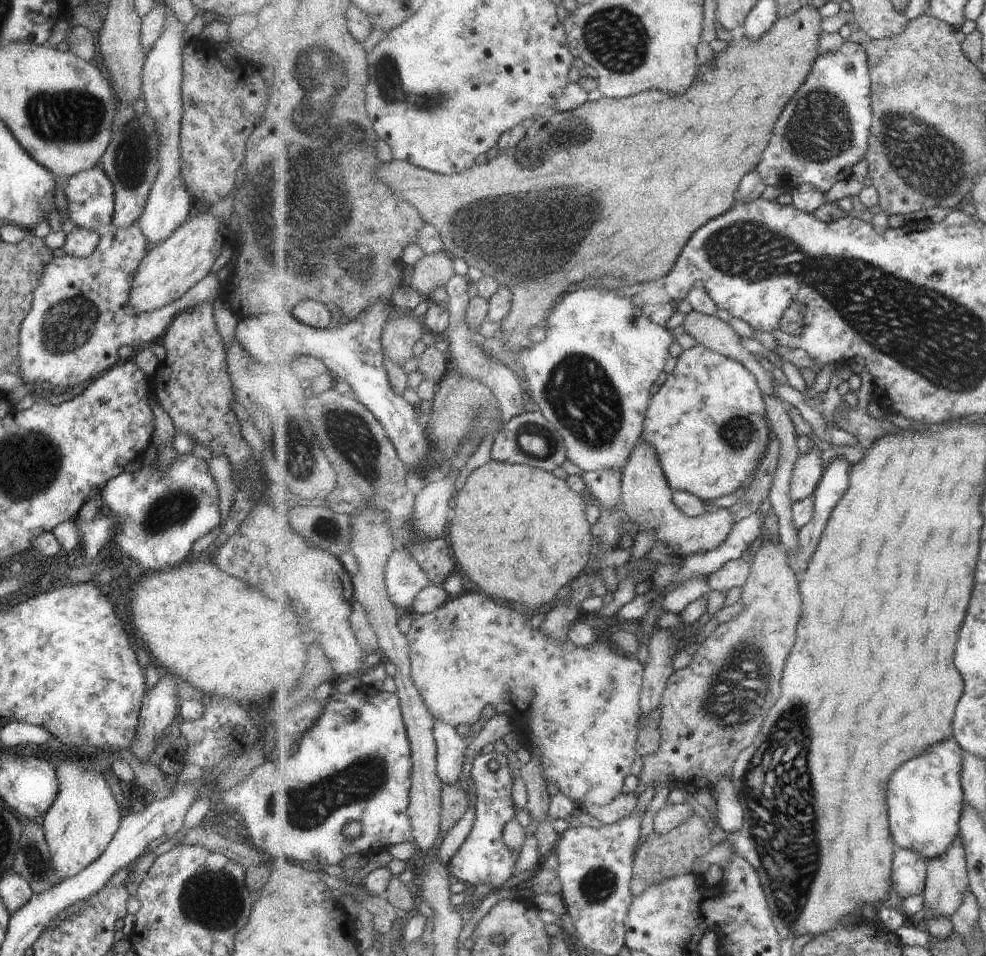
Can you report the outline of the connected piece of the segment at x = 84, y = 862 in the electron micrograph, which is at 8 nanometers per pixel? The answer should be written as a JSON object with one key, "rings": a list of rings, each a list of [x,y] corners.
{"rings":[[[61,762],[54,768],[54,772],[59,784],[59,790],[53,803],[43,816],[39,819],[39,824],[44,833],[45,844],[49,856],[51,856],[51,870],[61,876],[61,880],[75,876],[83,868],[86,868],[93,860],[96,860],[107,847],[107,844],[113,838],[117,826],[121,821],[119,806],[113,798],[113,792],[109,784],[105,782],[103,773],[87,770],[87,764],[80,765],[73,762]]]}

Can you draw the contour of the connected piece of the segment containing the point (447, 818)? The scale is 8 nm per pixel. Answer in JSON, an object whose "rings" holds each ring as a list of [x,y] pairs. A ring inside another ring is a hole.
{"rings":[[[459,782],[443,784],[441,831],[449,832],[457,827],[471,805],[468,793],[463,791]]]}

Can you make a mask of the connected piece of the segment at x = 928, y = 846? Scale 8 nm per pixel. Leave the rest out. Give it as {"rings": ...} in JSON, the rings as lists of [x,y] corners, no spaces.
{"rings":[[[955,738],[933,744],[921,756],[907,760],[891,776],[887,788],[890,830],[896,847],[917,850],[923,858],[939,858],[958,840],[966,794],[962,786],[963,748]]]}

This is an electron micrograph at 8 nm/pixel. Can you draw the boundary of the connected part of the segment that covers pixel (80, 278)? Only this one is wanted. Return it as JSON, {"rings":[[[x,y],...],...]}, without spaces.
{"rings":[[[135,222],[129,228],[112,226],[108,234],[99,236],[98,244],[89,256],[75,258],[65,255],[47,260],[33,290],[31,308],[20,325],[18,352],[22,383],[32,388],[37,383],[48,382],[51,388],[64,391],[83,381],[91,382],[117,364],[119,361],[117,351],[120,347],[128,345],[133,351],[138,351],[150,346],[152,340],[164,334],[167,326],[179,312],[195,308],[197,304],[203,304],[203,302],[205,304],[213,302],[220,295],[222,282],[218,280],[215,272],[207,272],[177,300],[163,304],[161,308],[155,308],[151,312],[135,312],[129,306],[131,282],[148,248]]]}

